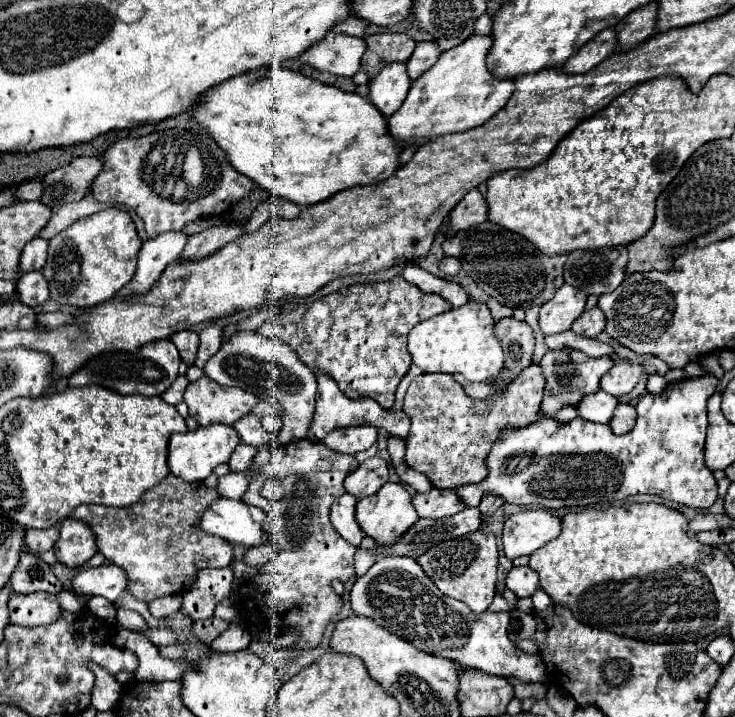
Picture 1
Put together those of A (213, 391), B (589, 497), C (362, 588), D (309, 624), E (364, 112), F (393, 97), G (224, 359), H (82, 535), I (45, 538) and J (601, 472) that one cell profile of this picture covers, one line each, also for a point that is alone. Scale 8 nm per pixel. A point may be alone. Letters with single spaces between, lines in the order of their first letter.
A
B J
C
D
E
F
G
H
I

